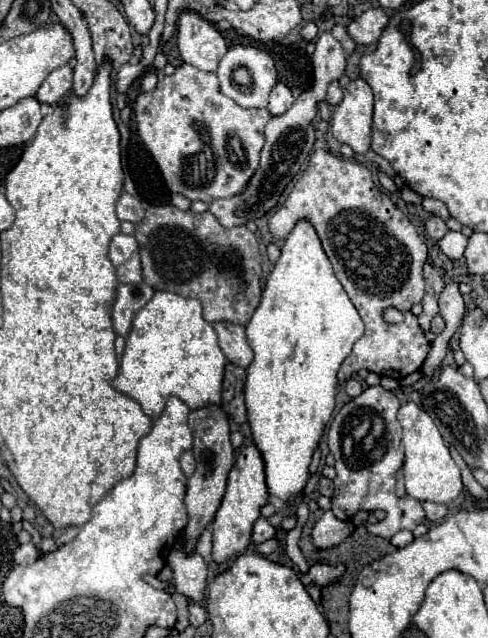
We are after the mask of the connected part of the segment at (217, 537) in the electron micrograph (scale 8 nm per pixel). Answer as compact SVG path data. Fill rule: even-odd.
M248 445L246 449L242 449L234 467L230 469L226 493L212 521L212 559L216 563L226 563L230 557L242 555L248 549L252 525L260 517L260 507L264 503L268 503L268 491L264 483L264 461L258 449L254 445Z

